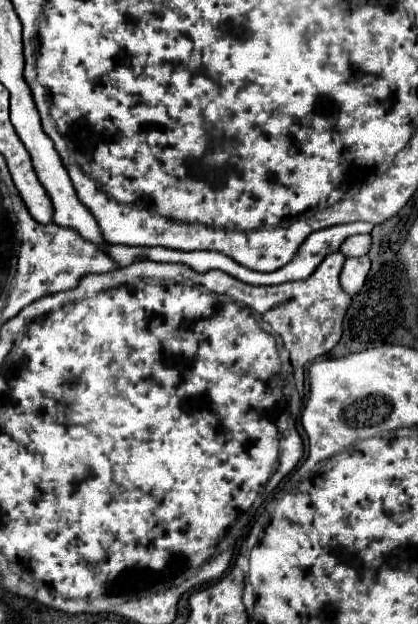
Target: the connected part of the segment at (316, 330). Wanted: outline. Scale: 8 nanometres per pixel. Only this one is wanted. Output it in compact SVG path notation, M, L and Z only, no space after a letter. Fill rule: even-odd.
M340 251L330 253L308 279L290 281L282 285L268 285L262 287L262 291L250 291L250 295L246 295L250 303L254 303L254 299L262 303L262 311L258 313L264 315L266 323L270 323L270 327L282 337L284 349L288 349L290 363L294 368L295 388L300 394L304 393L306 363L316 359L318 355L328 353L340 341L342 335L342 319L350 305L350 295L344 293L338 281L344 261L346 257Z

